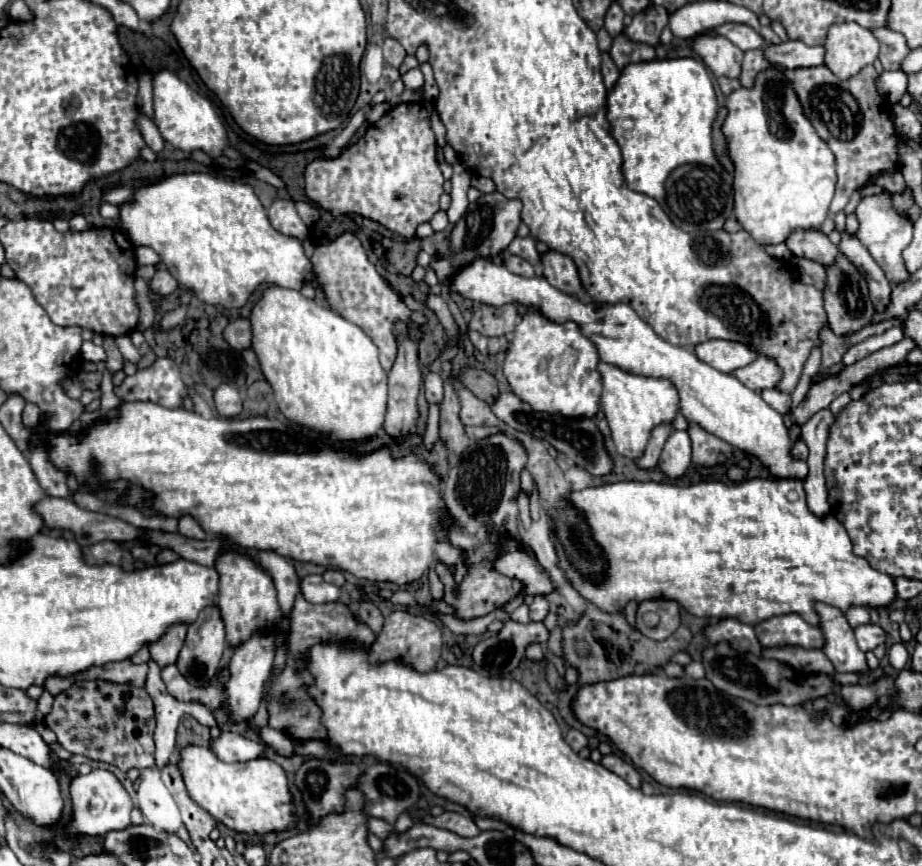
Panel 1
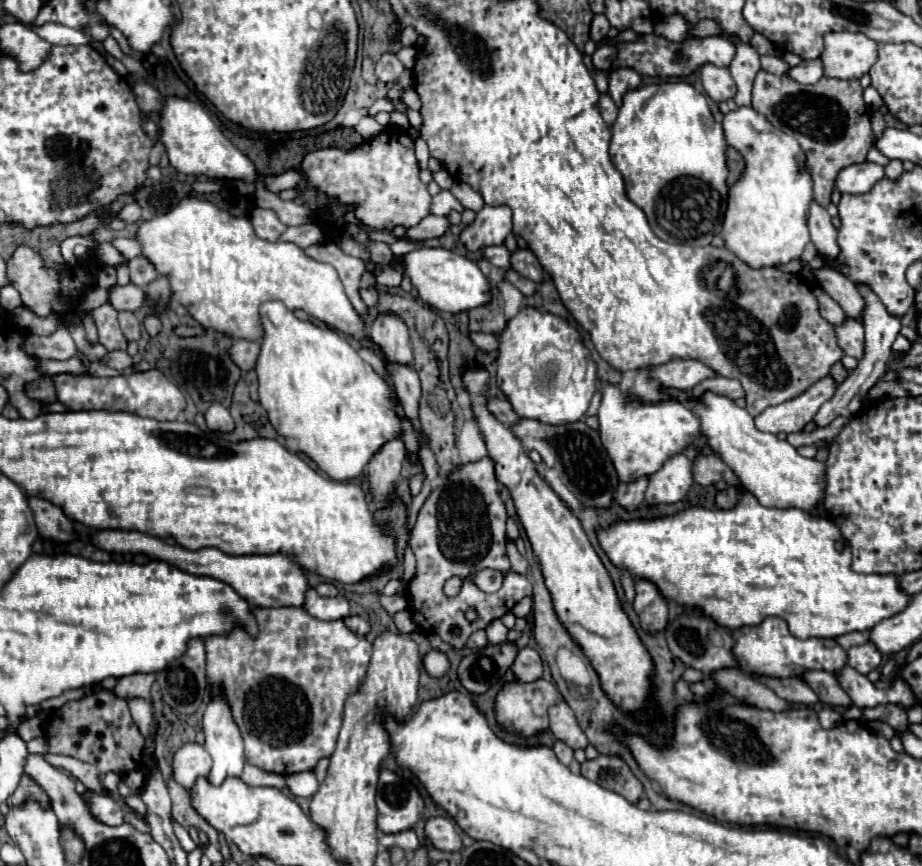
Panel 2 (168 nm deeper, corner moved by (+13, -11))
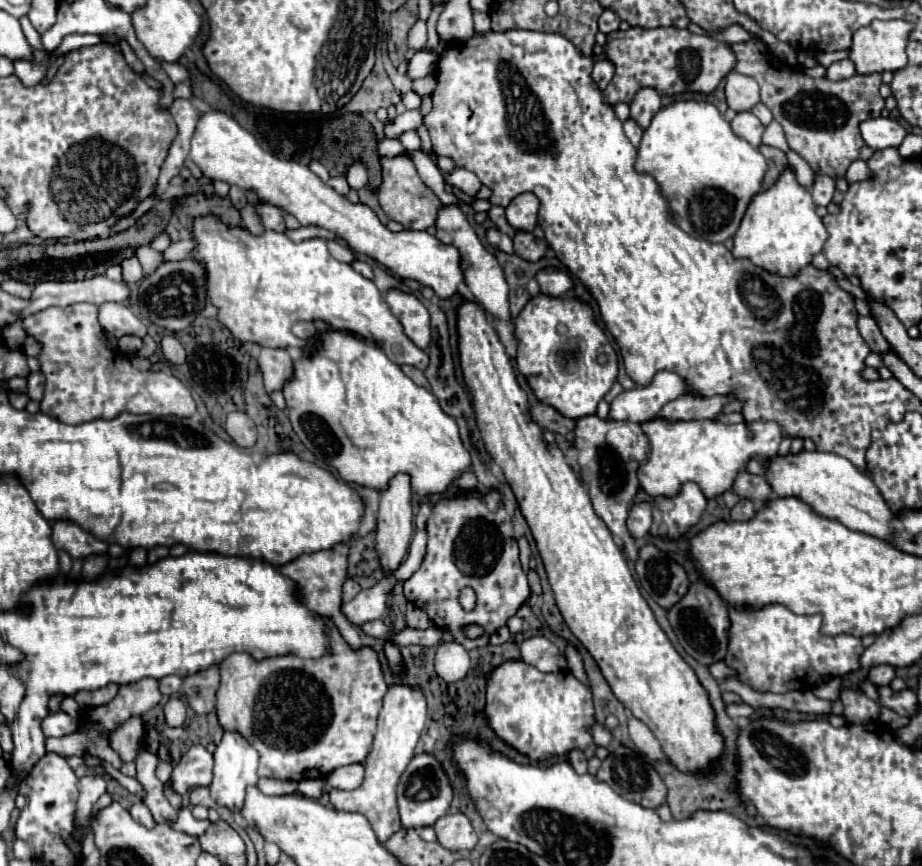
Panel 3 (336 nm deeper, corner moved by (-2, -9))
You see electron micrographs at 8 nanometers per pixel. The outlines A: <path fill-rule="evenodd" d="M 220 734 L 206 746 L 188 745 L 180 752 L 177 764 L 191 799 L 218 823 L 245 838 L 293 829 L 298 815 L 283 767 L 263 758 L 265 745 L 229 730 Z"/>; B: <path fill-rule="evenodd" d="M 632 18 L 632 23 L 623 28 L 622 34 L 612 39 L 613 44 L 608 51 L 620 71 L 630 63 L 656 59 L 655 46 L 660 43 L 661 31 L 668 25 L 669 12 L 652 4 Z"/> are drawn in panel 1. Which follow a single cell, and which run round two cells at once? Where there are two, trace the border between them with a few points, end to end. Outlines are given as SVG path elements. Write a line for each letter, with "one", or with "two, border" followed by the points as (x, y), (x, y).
A: two, border (208, 745), (219, 758), (227, 762), (250, 760), (261, 756)
B: two, border (622, 34), (631, 40), (644, 41), (654, 47)

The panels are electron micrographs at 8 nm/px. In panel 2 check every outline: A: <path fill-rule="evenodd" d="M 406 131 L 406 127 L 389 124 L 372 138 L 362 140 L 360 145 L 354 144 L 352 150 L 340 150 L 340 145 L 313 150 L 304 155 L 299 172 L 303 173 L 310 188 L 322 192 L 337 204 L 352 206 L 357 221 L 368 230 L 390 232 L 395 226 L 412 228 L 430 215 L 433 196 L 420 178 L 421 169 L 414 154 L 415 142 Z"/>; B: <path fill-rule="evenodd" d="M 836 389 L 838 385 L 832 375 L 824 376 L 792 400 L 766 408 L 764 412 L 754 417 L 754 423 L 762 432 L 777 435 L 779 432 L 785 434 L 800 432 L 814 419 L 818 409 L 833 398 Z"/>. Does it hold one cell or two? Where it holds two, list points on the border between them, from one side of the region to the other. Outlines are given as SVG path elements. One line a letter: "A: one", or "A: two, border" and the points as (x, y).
A: one
B: one

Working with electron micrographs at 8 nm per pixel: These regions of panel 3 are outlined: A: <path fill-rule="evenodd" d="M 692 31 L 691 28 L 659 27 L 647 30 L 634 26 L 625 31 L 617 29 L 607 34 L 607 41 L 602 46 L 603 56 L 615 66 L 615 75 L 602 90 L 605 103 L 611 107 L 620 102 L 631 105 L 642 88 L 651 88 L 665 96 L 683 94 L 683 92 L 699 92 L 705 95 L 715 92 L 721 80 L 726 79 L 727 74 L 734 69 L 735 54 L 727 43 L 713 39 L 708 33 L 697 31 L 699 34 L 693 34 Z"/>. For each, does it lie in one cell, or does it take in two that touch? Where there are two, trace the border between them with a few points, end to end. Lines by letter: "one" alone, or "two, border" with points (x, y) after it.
A: one

